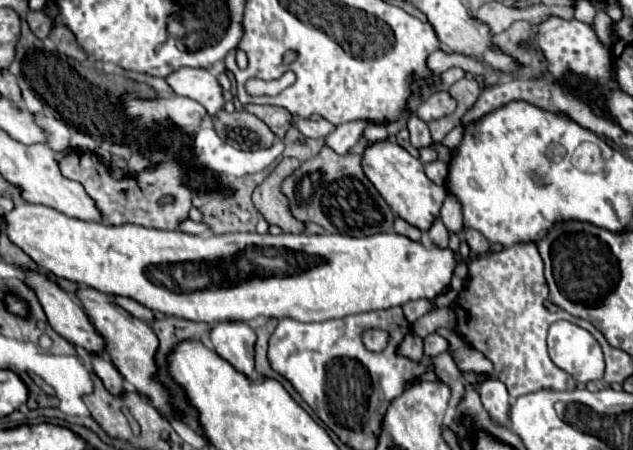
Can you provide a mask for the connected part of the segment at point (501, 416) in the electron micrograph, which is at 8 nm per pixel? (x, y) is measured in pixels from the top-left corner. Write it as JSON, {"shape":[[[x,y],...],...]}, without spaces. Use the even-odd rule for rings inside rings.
{"shape":[[[489,376],[479,384],[479,394],[491,418],[499,424],[505,424],[509,418],[509,394],[505,384],[501,384],[501,380],[495,376]]]}

